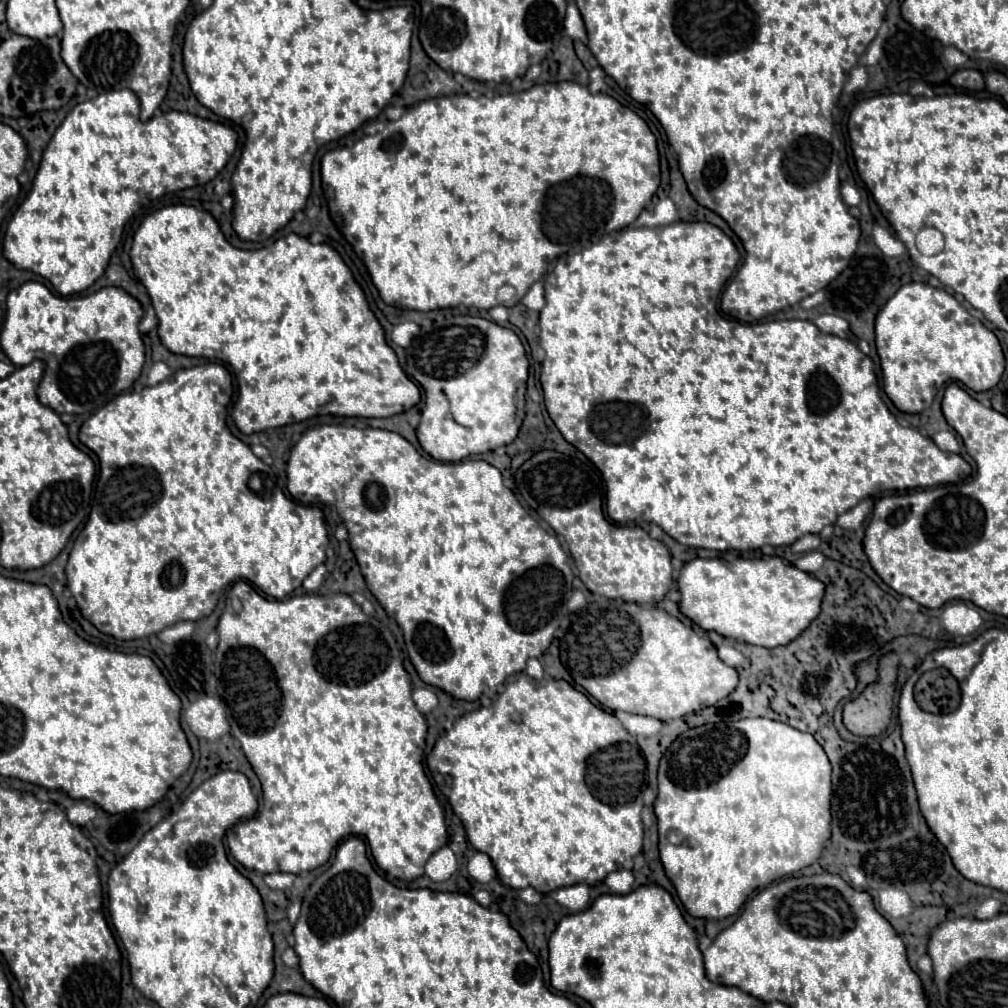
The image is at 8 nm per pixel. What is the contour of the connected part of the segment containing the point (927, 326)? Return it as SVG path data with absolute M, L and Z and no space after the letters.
M924 282L904 284L878 312L876 348L884 392L898 410L912 414L928 408L938 388L950 380L958 380L974 392L994 388L1006 366L996 334L944 288L934 288Z

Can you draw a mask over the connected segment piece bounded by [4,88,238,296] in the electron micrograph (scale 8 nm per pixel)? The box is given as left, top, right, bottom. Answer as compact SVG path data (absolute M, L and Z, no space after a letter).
M122 88L122 90L116 90L116 92L106 92L106 94L100 94L98 98L86 100L82 104L76 104L74 110L60 124L60 128L56 130L56 134L52 136L52 140L48 142L48 146L44 150L44 156L42 156L42 162L40 162L40 168L38 168L38 174L34 178L32 190L26 196L26 200L20 204L20 208L16 210L16 214L12 216L12 222L8 224L6 238L4 238L4 256L14 266L24 268L24 270L32 270L32 272L36 272L36 274L52 280L52 286L62 296L78 294L78 292L86 290L88 286L92 286L104 274L104 270L106 270L106 266L110 262L110 256L112 256L112 252L116 250L116 246L118 246L118 242L122 238L124 224L126 224L126 220L136 210L140 210L146 202L150 202L150 200L154 200L154 198L158 198L158 196L162 196L166 192L176 192L176 190L184 190L184 188L192 188L192 186L200 186L200 184L210 182L226 166L226 162L230 160L230 156L236 150L236 144L238 144L238 132L232 126L226 126L222 122L212 122L212 120L194 116L194 114L188 114L188 112L176 112L176 110L172 110L172 112L168 112L164 116L158 116L158 118L152 118L148 122L142 122L140 120L140 102L138 102L138 96L130 88Z

